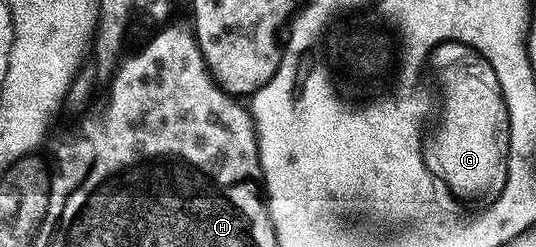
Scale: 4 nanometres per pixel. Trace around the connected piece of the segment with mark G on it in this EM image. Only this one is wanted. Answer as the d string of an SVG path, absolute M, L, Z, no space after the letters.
M449 43L443 48L440 48L437 53L437 58L443 64L443 87L447 91L447 110L443 113L443 126L439 129L439 134L435 138L430 138L429 144L425 149L425 156L427 158L427 166L431 168L435 176L440 177L447 188L457 199L464 199L463 197L472 197L478 199L483 188L497 187L499 190L503 189L507 184L507 144L509 143L509 111L505 103L505 95L501 91L501 83L497 83L497 71L493 71L493 67L481 56L480 53L475 52L470 45L461 45L458 43Z

